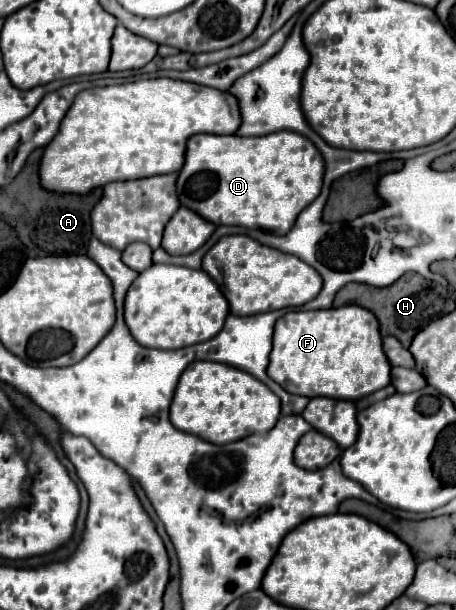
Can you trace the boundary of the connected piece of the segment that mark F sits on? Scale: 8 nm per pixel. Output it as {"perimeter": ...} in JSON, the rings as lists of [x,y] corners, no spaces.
{"perimeter":[[[362,306],[298,310],[278,318],[268,376],[300,396],[360,400],[390,384],[390,362],[382,350],[378,318]]]}

